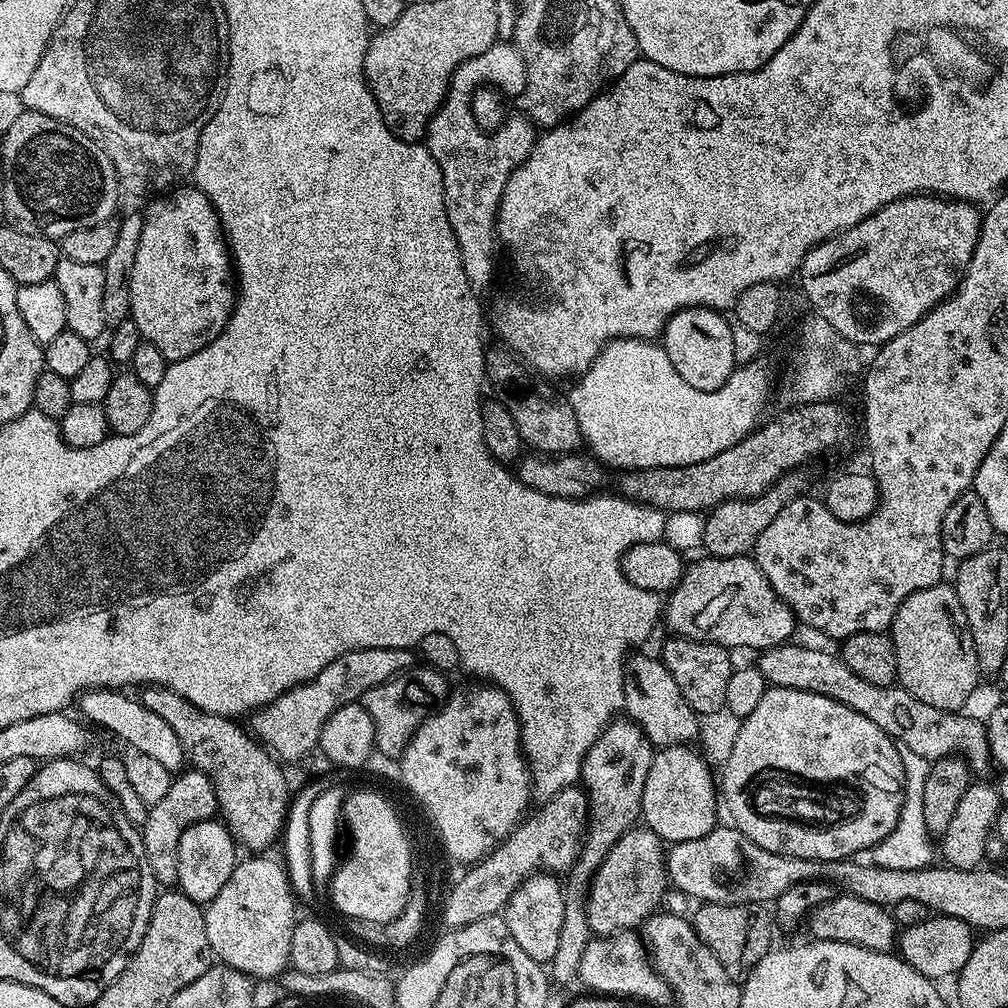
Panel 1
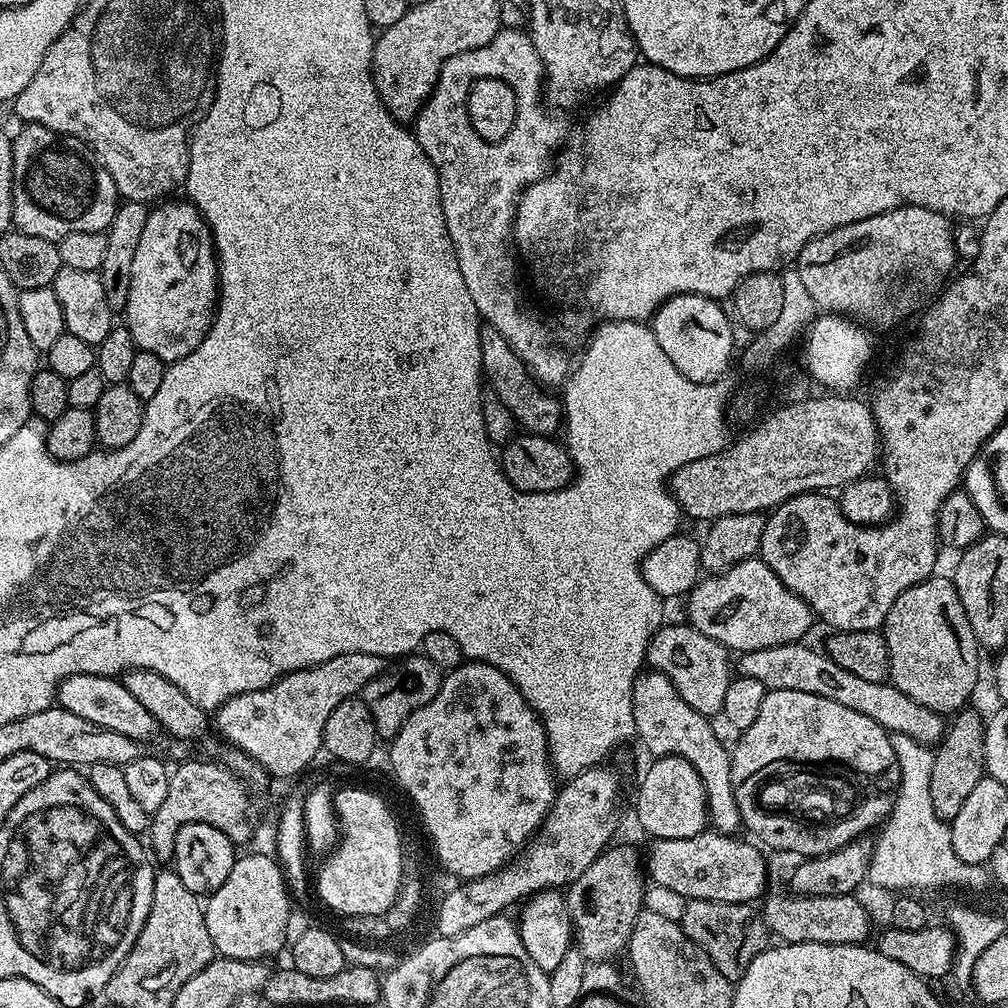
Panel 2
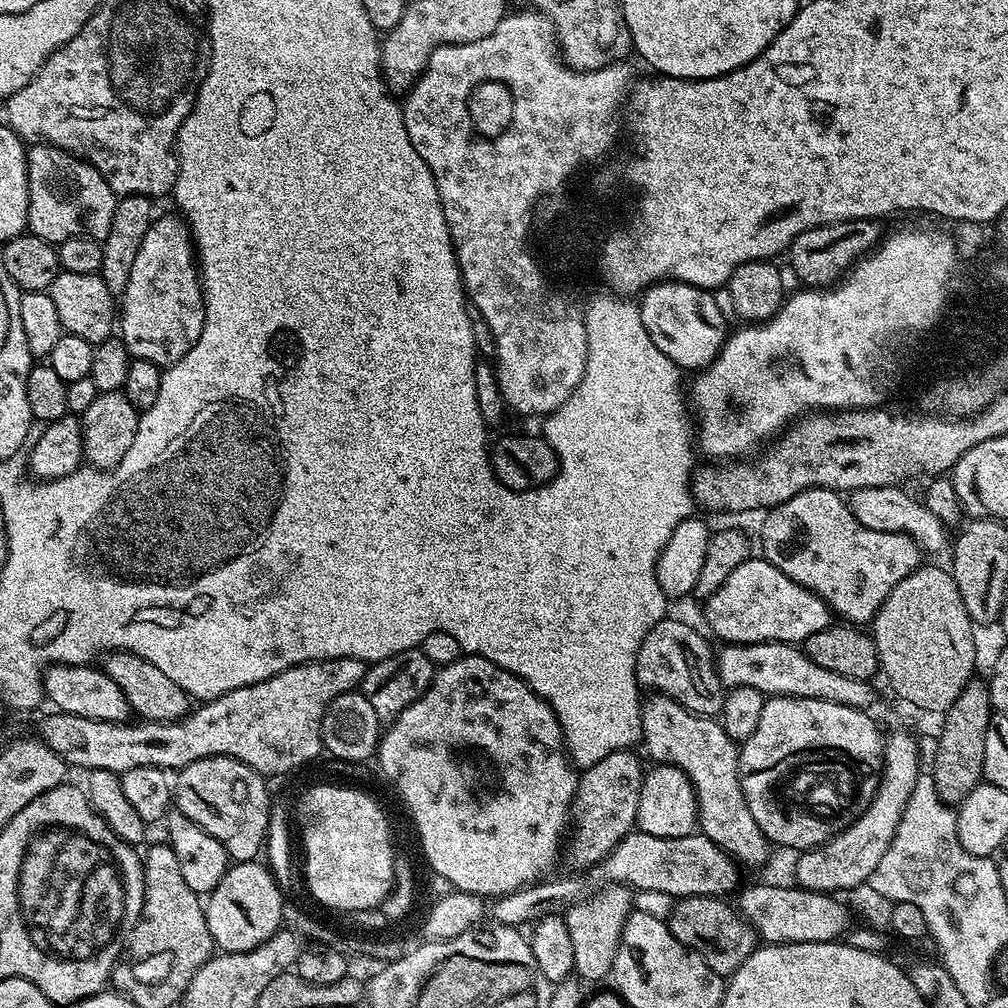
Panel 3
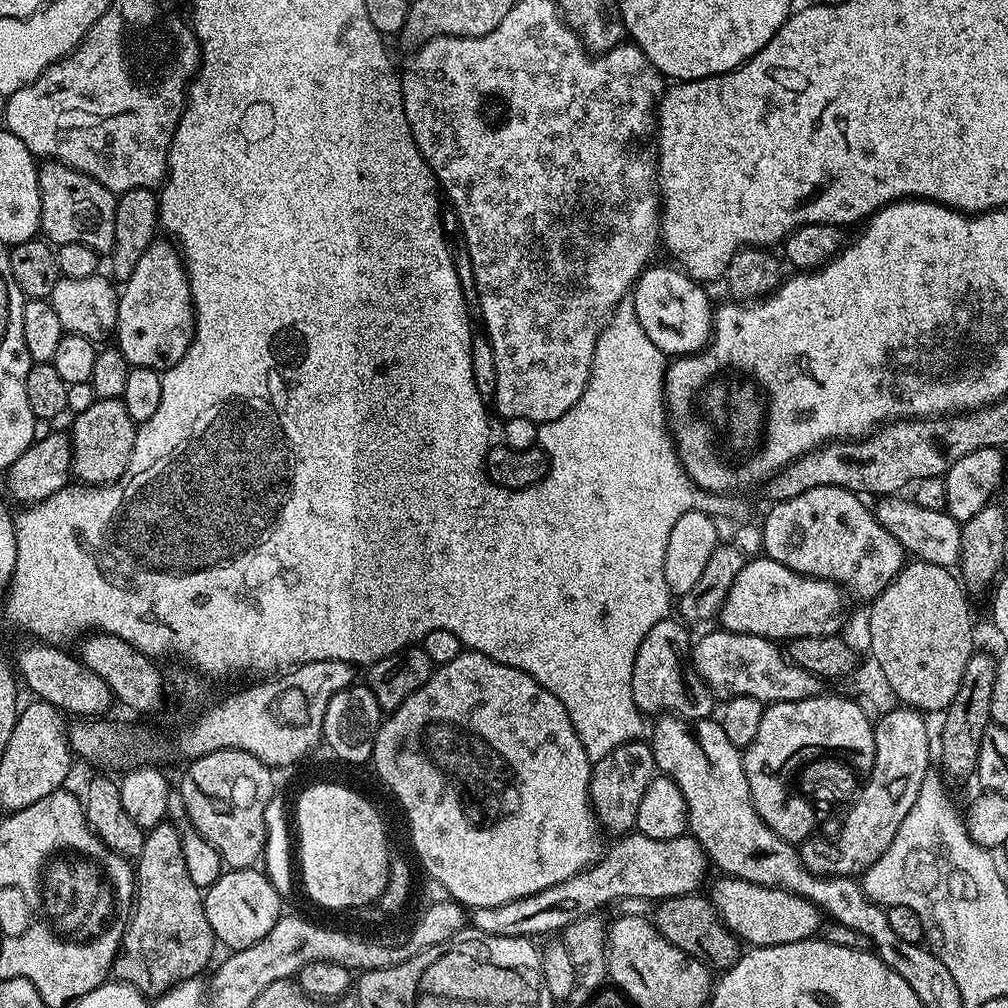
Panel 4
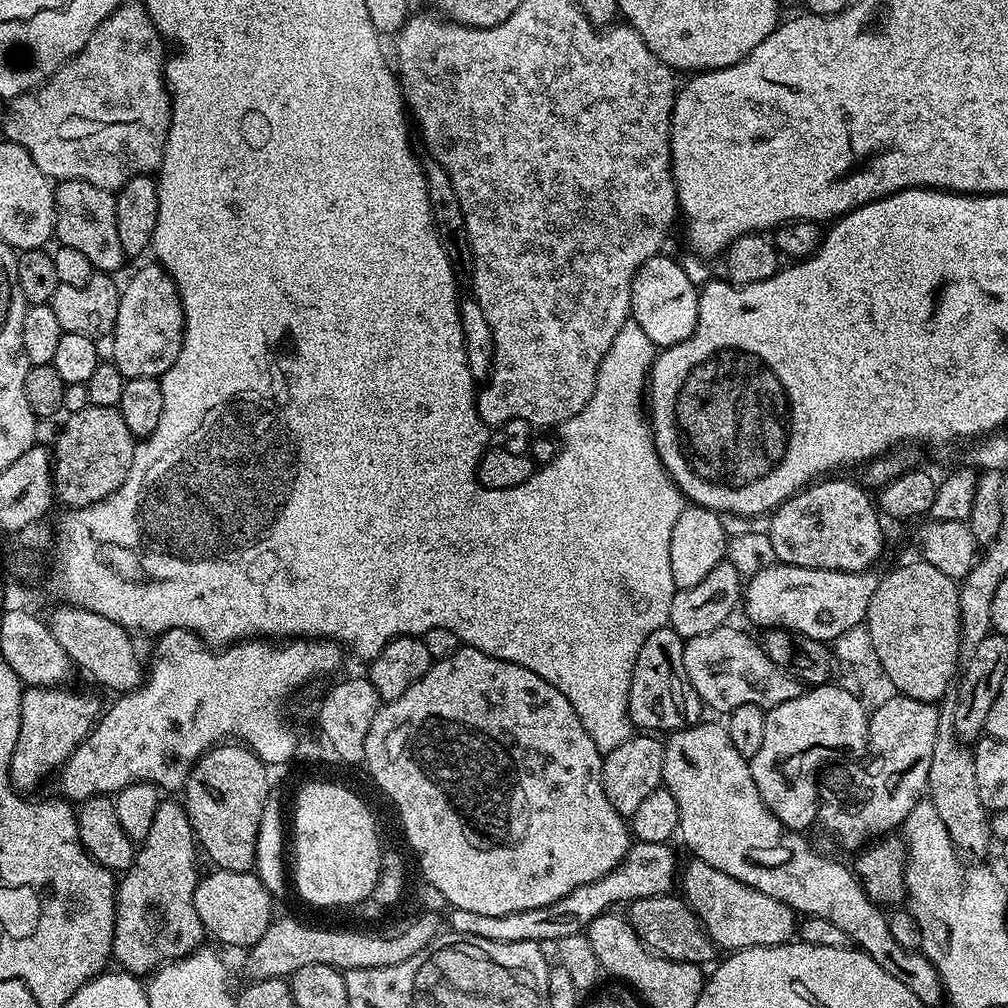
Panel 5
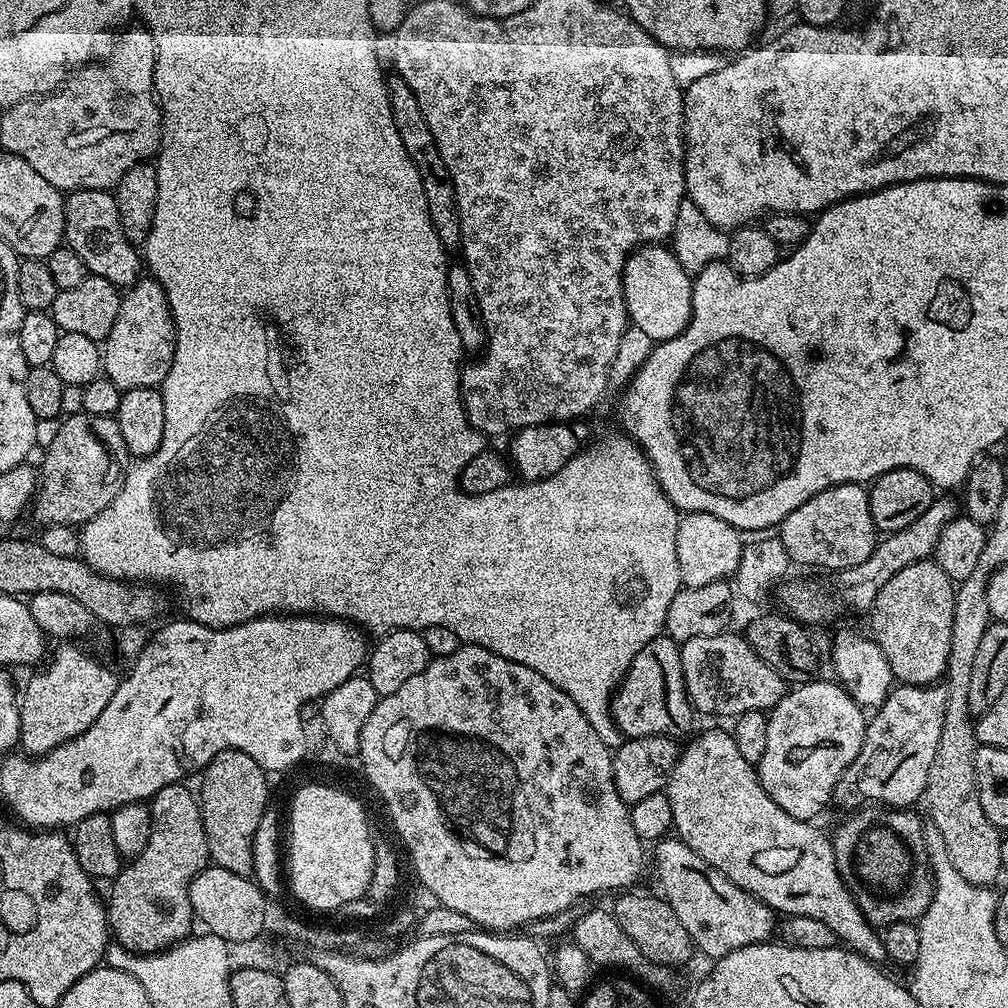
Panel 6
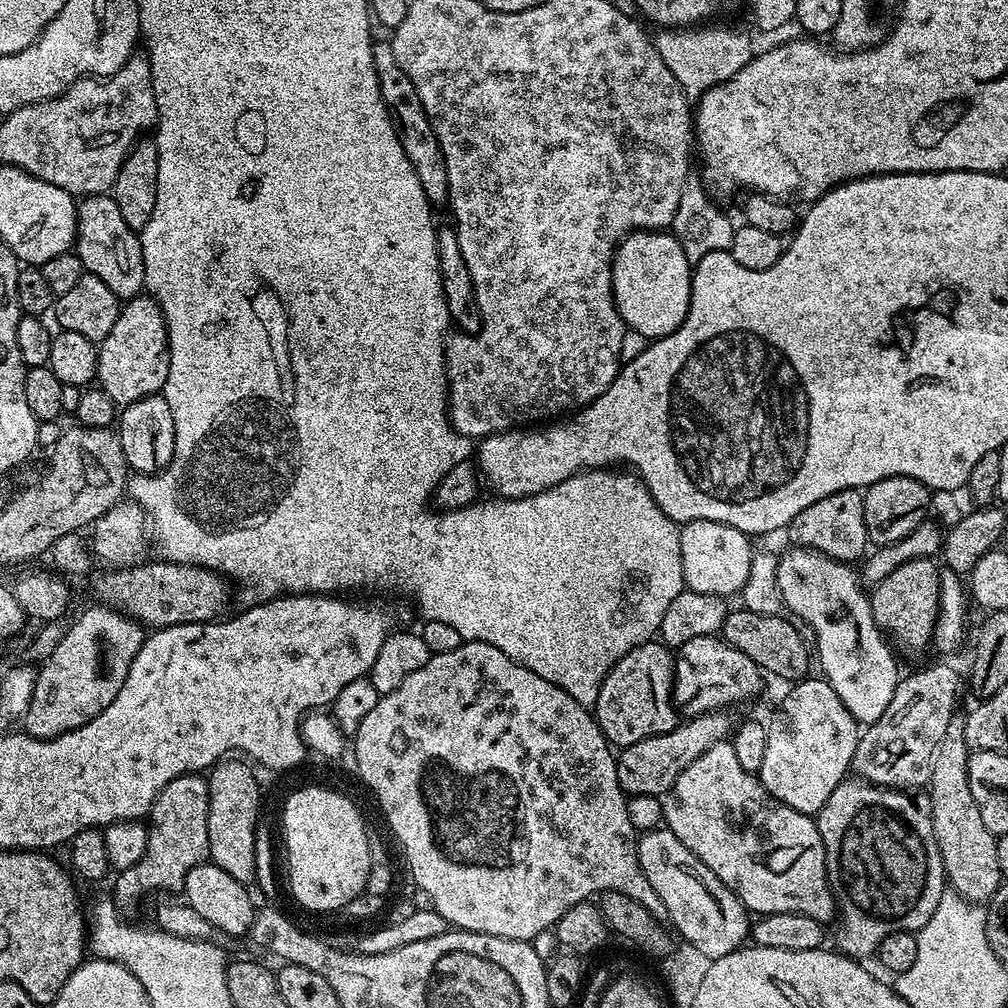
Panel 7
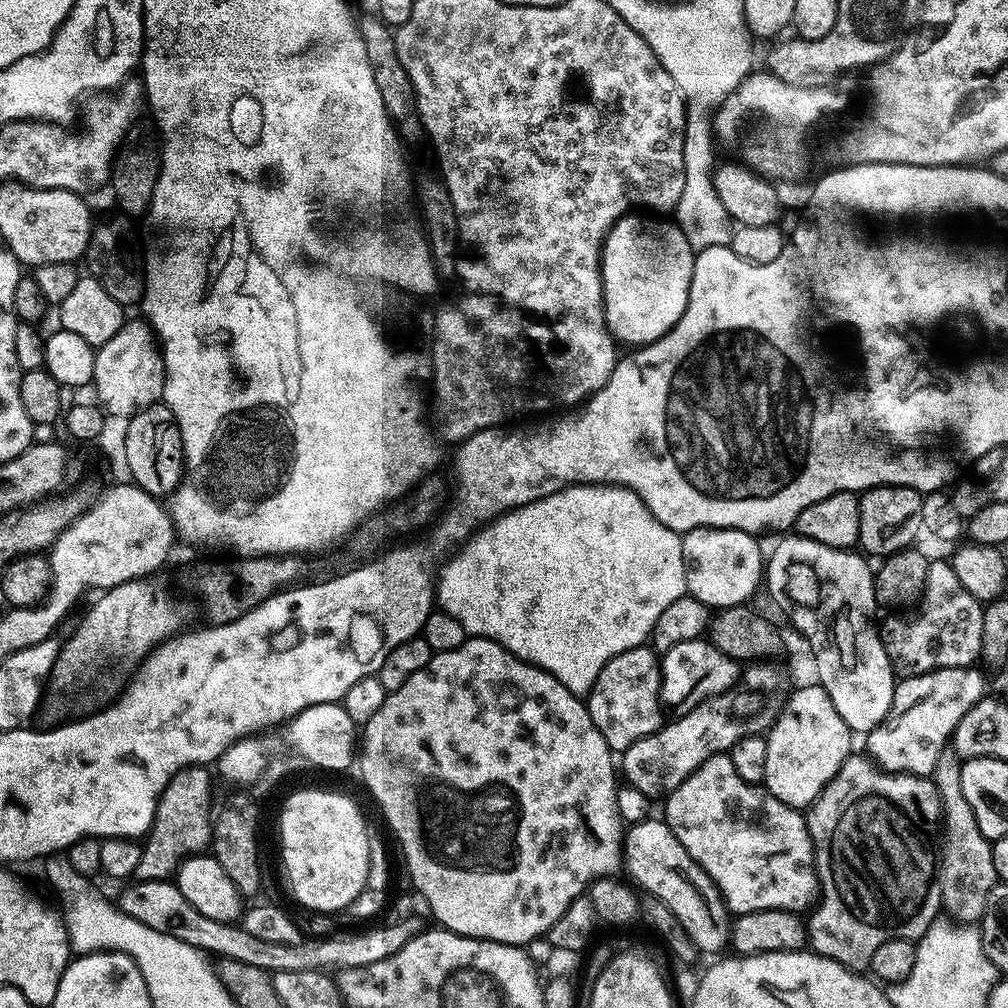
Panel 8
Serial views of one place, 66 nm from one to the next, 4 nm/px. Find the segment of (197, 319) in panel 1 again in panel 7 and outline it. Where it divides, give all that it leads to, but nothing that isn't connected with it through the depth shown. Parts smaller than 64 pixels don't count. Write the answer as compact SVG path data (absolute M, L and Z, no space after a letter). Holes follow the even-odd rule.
M147 294L123 301L118 322L114 322L110 334L98 344L96 380L99 387L110 394L115 404L123 406L138 402L138 398L163 393L169 374L168 327L158 302Z

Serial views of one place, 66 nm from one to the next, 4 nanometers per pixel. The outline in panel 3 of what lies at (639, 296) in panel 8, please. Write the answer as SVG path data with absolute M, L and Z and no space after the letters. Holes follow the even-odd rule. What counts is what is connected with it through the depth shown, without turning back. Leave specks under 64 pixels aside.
M681 280L657 282L639 297L638 307L642 326L654 338L654 346L676 363L677 368L703 370L720 353L726 339L726 318L709 289L683 284Z

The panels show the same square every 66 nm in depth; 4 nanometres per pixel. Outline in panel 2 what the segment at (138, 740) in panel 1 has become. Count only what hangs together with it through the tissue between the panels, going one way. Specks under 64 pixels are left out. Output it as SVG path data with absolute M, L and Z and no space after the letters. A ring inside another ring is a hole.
M74 674L60 683L60 687L56 689L55 703L70 710L70 714L78 714L78 718L86 718L86 722L94 722L94 726L126 734L126 738L131 740L147 742L158 732L156 719L137 702L130 690L126 690L123 679L114 676Z

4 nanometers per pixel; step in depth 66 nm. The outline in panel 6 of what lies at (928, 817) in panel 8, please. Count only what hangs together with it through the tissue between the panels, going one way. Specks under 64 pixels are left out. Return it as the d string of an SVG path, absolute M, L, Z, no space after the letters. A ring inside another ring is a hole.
M861 806L855 810L849 811L847 813L848 817L845 818L844 821L841 822L840 825L836 828L836 833L831 833L830 839L832 841L832 849L834 850L834 858L836 859L836 865L838 866L838 870L840 871L840 876L844 879L844 885L847 888L851 888L852 896L856 899L856 904L862 910L862 914L865 918L873 925L873 926L887 926L893 924L894 922L906 922L907 920L916 922L919 921L920 917L923 916L926 909L930 906L930 902L932 901L932 865L928 863L928 851L926 850L926 842L924 841L924 830L926 827L925 821L922 819L920 821L920 816L916 813L916 810L909 810L906 808L885 808L883 806Z

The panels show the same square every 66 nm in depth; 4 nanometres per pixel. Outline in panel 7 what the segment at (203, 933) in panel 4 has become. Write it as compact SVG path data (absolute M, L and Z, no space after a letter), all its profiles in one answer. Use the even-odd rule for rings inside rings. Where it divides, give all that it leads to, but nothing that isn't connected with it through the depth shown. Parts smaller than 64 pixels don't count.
M187 772L185 776L174 778L174 782L166 782L158 798L154 798L146 823L146 854L142 854L142 858L138 858L138 862L134 862L130 870L115 877L114 899L116 907L121 910L134 907L143 898L144 892L152 892L155 888L161 888L164 892L179 893L186 882L186 874L190 874L194 866L209 859L207 779L195 772Z

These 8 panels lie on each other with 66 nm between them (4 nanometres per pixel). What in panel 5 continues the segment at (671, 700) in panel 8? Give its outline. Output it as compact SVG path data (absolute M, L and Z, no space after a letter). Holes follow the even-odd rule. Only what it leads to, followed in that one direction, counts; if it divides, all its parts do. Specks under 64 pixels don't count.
M727 626L710 630L710 634L698 634L698 638L684 641L684 661L690 686L694 686L701 705L705 709L713 708L721 714L733 712L738 706L758 706L765 710L776 708L782 702L790 702L790 698L798 698L802 691L799 680L795 680L789 672L782 670L782 666L774 666L774 662L770 662L763 643L757 637L755 640L752 634L732 630Z

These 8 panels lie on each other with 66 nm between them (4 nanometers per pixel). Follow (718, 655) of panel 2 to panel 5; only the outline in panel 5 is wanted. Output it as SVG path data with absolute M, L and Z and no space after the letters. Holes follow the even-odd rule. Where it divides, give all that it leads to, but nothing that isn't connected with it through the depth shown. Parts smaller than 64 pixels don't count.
M670 627L654 630L654 634L642 642L642 650L638 650L638 662L634 662L628 695L628 713L633 725L652 734L671 734L678 728L701 723L700 712L700 699L694 686L690 686L690 678L686 674L684 640Z

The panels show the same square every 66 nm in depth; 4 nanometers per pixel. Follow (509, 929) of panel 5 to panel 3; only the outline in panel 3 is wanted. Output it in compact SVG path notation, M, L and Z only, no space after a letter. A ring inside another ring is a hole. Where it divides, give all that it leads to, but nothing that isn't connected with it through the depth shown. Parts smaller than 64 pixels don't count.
M633 830L605 860L583 874L564 874L558 880L545 879L543 882L529 884L505 896L497 896L491 901L490 916L498 924L511 928L531 925L543 916L563 913L577 900L604 885L623 884L624 887L640 892L661 892L671 898L685 896L727 897L727 892L735 893L741 887L741 869L737 861L727 856L721 848L703 834L662 838Z

